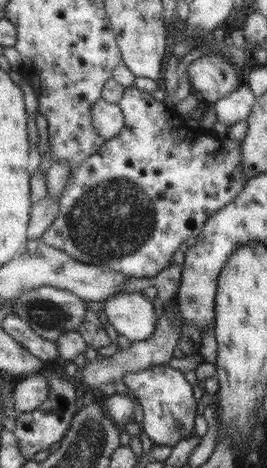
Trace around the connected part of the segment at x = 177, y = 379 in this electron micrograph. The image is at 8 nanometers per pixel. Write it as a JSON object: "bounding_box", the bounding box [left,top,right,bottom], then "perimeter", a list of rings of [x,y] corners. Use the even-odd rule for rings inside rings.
{"bounding_box":[122,363,197,447],"perimeter":[[[168,363],[158,364],[137,372],[124,373],[122,381],[142,406],[143,430],[155,445],[173,447],[193,434],[197,414],[196,390],[180,370],[171,368]],[[176,422],[180,425],[177,426]]]}

